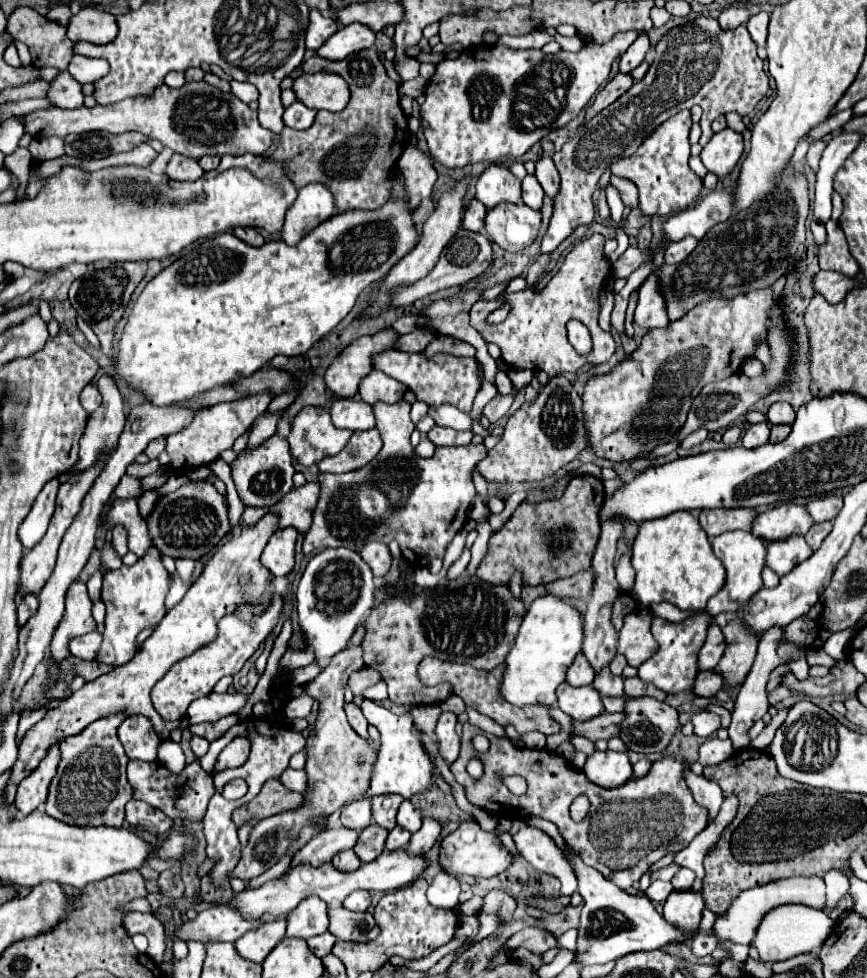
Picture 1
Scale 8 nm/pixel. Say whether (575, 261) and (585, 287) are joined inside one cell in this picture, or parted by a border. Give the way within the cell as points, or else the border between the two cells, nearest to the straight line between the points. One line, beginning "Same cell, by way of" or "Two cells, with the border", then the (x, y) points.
Same cell, by way of (578, 285)

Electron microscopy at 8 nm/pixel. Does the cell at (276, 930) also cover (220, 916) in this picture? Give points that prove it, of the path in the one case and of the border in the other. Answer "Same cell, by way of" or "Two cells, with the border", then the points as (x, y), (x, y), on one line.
Two cells, with the border (235, 942), (236, 939), (245, 935), (248, 931), (263, 925), (264, 920)

